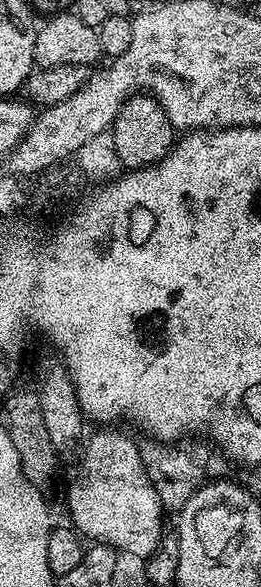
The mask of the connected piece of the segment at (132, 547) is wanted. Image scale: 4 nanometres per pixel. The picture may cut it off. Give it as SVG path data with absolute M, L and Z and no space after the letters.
M102 427L99 429L102 429L99 431L99 433L94 433L90 438L88 438L88 436L85 438L84 447L86 445L86 450L84 450L82 453L83 469L79 471L78 478L76 478L75 481L72 482L66 489L66 509L68 512L70 512L71 521L69 521L69 524L73 526L73 528L77 530L77 532L81 534L83 538L89 539L89 537L91 537L91 542L109 546L119 554L123 555L123 553L131 553L131 555L134 557L142 557L141 559L149 558L150 554L159 548L158 540L160 540L162 537L162 516L164 516L162 504L156 495L156 491L150 485L150 480L146 474L146 468L142 465L142 454L139 446L137 444L133 445L133 443L130 442L124 434L113 433L113 431L110 430L113 428Z

